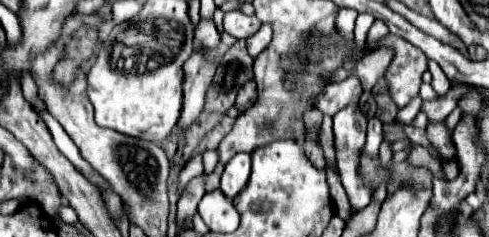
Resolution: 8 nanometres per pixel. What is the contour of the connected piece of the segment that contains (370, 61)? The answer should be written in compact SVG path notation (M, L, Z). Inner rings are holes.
M377 48L369 54L365 54L359 62L355 62L353 71L347 71L344 68L339 69L335 77L332 78L332 83L343 81L350 75L355 75L359 78L363 90L369 92L377 84L377 80L385 74L391 58L393 58L391 48Z

